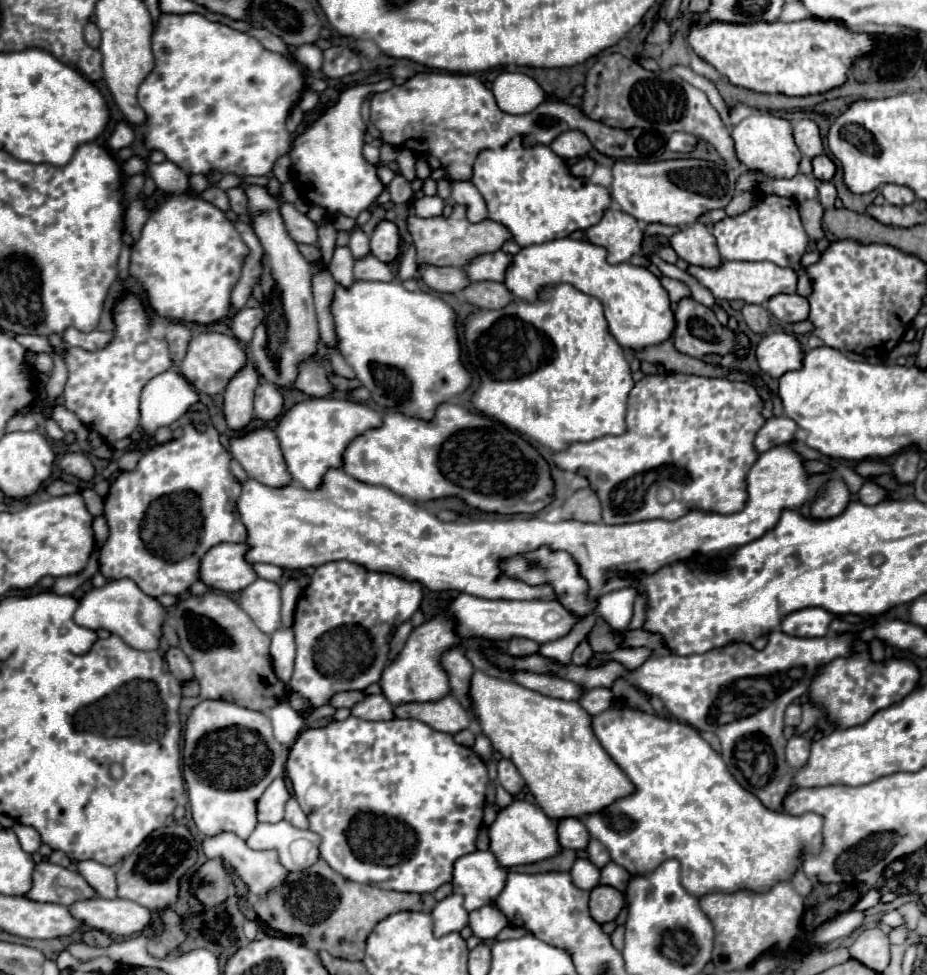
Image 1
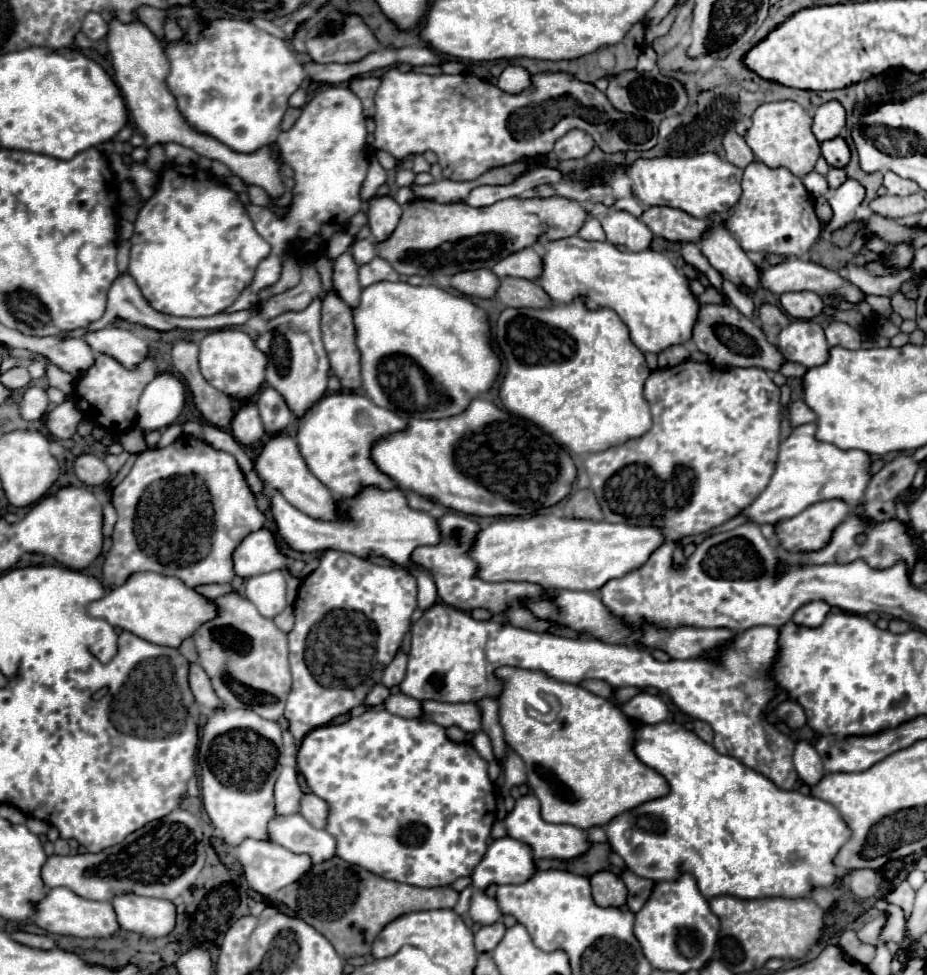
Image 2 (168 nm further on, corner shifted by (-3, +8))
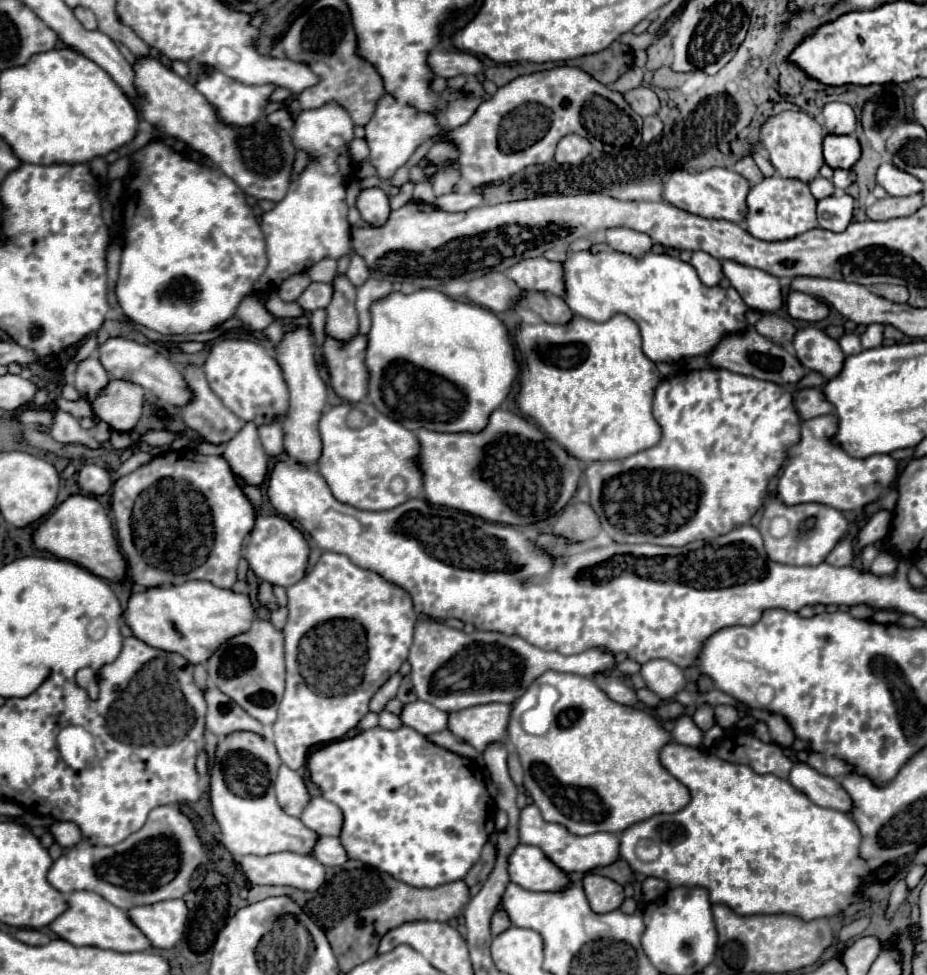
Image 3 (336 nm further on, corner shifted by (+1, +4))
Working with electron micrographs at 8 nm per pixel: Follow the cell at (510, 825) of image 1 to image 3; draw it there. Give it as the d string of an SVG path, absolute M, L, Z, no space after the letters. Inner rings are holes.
M535 804L525 806L521 810L519 838L523 844L539 846L565 872L591 872L593 868L609 866L615 860L619 860L619 836L607 834L607 832L597 832L597 834L589 834L589 836L575 836L563 824L545 822Z

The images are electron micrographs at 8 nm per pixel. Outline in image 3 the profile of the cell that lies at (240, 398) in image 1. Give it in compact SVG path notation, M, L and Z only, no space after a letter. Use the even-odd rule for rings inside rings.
M253 422L245 424L243 430L225 444L223 458L229 462L231 470L245 480L245 484L261 486L265 482L269 458L261 446L257 426Z

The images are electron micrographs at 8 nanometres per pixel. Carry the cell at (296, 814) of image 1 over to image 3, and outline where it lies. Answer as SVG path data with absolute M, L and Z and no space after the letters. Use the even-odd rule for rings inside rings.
M315 796L303 810L301 822L319 836L339 836L343 828L343 812L337 804L325 800L323 796Z

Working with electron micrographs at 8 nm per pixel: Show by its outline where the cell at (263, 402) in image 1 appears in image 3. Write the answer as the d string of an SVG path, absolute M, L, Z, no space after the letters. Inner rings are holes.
M273 422L269 426L261 426L259 428L259 438L261 438L261 444L263 444L265 452L271 458L275 458L283 452L283 430L281 430L279 422Z

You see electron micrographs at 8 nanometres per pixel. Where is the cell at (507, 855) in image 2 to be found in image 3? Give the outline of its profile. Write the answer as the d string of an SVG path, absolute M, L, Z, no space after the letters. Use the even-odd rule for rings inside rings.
M519 844L509 856L511 882L535 892L563 892L573 886L569 872L555 866L541 848Z

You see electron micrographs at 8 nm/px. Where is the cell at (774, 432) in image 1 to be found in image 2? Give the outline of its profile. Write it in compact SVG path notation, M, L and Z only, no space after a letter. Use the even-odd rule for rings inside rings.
M797 400L789 406L789 424L791 428L797 428L801 424L807 424L807 422L815 422L815 414L807 408L807 404L803 400Z

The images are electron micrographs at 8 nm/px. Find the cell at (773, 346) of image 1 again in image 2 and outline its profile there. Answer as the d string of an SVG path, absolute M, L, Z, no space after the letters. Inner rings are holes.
M793 320L779 332L775 346L787 362L797 362L805 368L819 366L829 358L823 328L811 320Z

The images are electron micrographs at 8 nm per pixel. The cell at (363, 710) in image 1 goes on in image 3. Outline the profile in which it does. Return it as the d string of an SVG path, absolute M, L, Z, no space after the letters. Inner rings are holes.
M421 700L405 704L401 712L403 724L411 726L413 730L417 730L423 736L447 730L447 716L449 716L447 712L437 710L433 704L427 704Z

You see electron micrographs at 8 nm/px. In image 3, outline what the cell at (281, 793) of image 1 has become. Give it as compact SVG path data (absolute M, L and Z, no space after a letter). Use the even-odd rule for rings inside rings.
M285 764L279 768L277 780L275 780L275 792L277 792L279 806L289 816L299 816L311 800L303 776Z

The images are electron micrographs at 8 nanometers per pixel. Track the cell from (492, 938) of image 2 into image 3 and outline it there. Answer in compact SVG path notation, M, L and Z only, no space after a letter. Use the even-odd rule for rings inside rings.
M499 908L499 910L493 914L493 920L491 920L491 932L493 932L493 936L501 934L501 932L507 930L509 926L511 926L511 920L509 920L507 912L505 912L503 908Z

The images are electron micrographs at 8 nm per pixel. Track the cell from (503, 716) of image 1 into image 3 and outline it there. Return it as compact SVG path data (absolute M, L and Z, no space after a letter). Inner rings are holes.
M545 672L541 678L537 678L529 690L513 704L513 712L511 712L511 722L509 722L509 730L507 730L507 742L509 746L515 748L515 752L521 758L523 770L525 770L525 788L529 792L529 796L533 798L533 802L537 804L537 808L541 810L541 816L547 822L557 822L557 824L565 824L573 834L577 836L587 836L587 834L595 834L595 832L613 832L619 834L623 830L627 830L629 826L643 822L655 814L673 814L679 812L683 806L689 804L691 794L689 788L683 786L677 778L673 778L663 764L659 762L659 752L665 744L673 742L671 734L661 726L661 722L647 714L645 710L639 708L631 708L631 706L621 706L619 702L613 702L591 678L585 676L577 676L577 674L561 674L561 672Z

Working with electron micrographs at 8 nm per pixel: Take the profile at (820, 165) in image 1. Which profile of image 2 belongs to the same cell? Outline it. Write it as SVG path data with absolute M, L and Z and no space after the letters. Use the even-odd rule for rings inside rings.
M833 138L829 142L823 142L821 154L827 160L827 164L833 166L833 168L845 168L847 162L849 162L849 156L851 156L849 146L845 144L843 138Z

